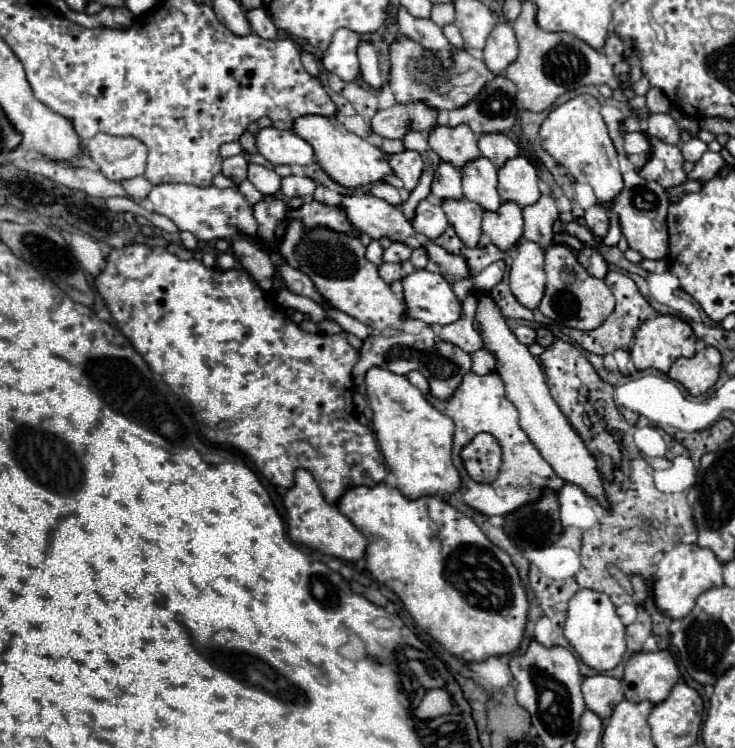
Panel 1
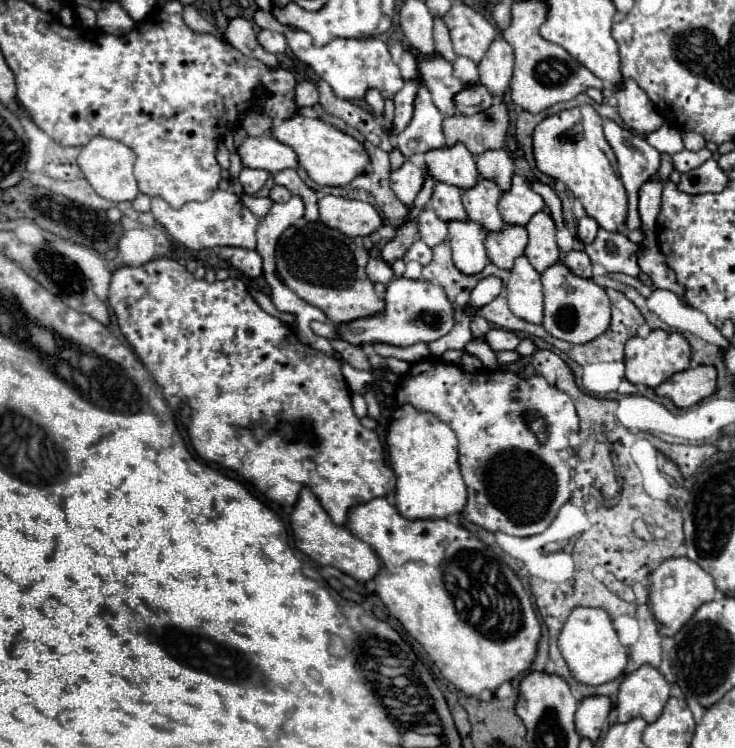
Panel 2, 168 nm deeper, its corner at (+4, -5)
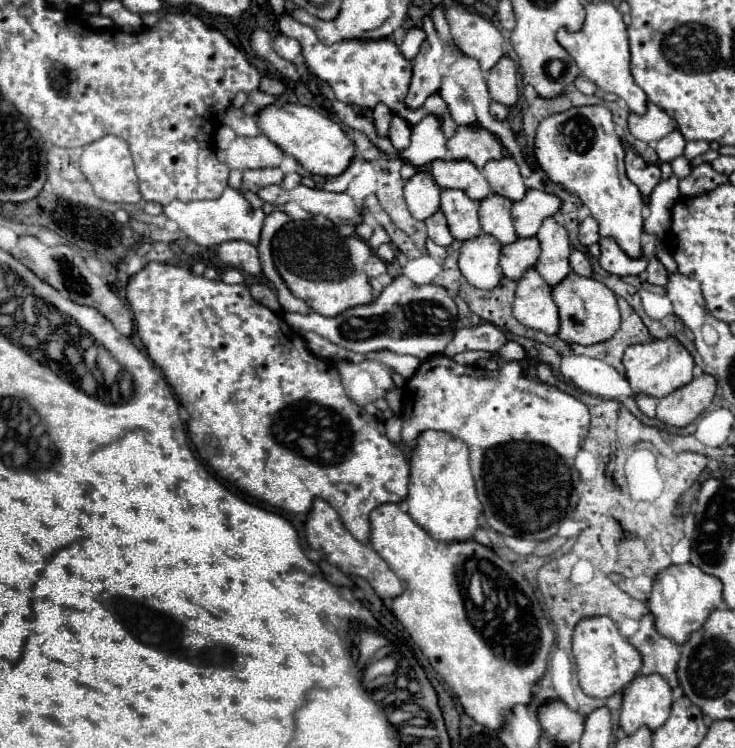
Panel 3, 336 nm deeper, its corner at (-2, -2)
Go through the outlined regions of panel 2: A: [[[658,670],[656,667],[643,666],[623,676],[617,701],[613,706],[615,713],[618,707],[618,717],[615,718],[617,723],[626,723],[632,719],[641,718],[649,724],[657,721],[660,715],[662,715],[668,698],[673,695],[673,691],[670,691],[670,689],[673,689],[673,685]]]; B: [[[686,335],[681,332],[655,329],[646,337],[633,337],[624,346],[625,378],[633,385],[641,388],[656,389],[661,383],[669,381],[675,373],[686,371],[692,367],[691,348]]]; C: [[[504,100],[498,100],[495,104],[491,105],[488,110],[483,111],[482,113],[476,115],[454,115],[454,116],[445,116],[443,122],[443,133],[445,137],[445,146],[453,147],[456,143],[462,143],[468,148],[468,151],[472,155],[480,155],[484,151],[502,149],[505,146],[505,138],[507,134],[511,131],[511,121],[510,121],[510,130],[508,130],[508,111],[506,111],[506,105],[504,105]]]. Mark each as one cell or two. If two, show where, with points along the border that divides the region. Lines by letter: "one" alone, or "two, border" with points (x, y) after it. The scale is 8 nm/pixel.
A: one
B: one
C: one

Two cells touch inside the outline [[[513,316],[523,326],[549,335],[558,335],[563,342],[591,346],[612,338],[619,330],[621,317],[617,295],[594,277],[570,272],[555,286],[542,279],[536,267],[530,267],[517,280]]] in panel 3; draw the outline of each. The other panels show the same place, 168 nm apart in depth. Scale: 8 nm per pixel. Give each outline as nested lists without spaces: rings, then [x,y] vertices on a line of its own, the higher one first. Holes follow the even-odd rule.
[[[536,267],[528,268],[517,280],[513,316],[523,326],[557,335],[559,314],[551,292],[552,287],[542,279]]]
[[[570,272],[558,284],[552,287],[551,296],[558,307],[558,338],[570,344],[591,346],[612,338],[619,330],[621,317],[617,304],[617,295],[605,284],[594,277],[584,277]]]

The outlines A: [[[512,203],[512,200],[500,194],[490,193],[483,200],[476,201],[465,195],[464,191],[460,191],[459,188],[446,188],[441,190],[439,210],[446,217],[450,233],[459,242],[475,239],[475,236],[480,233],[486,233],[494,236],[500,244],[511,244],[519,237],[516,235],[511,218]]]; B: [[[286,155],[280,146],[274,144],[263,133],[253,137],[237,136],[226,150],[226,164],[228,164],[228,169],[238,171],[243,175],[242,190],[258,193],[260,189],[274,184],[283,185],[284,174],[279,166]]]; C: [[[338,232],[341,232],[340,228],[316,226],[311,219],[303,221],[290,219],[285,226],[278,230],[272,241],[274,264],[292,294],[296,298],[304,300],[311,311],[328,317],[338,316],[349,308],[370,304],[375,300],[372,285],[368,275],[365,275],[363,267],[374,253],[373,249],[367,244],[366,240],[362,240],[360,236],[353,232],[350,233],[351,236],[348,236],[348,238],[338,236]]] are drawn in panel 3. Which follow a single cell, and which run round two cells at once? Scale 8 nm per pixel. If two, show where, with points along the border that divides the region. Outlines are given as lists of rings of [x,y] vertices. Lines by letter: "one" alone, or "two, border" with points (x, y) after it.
A: two, border (479, 201), (477, 205), (478, 222), (483, 232)
B: two, border (278, 168), (246, 168), (240, 172)
C: one

